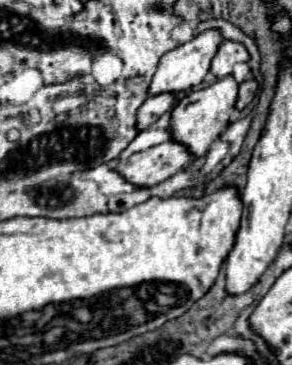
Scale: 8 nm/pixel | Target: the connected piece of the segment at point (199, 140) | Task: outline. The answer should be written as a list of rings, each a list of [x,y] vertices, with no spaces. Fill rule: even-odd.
[[[232,75],[222,77],[220,81],[212,83],[206,89],[188,93],[172,109],[170,129],[172,129],[174,139],[182,141],[182,145],[186,145],[192,155],[202,157],[202,153],[206,153],[206,149],[210,149],[210,145],[226,131],[226,127],[230,123],[230,115],[236,109],[236,99],[238,99],[238,83]]]

